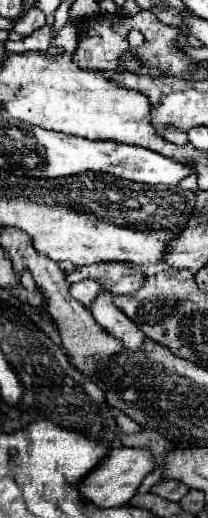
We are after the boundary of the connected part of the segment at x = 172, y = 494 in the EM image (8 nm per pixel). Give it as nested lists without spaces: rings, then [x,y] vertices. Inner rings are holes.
[[[162,480],[162,482],[158,482],[158,484],[154,484],[150,488],[150,492],[158,494],[158,496],[162,496],[166,500],[174,500],[174,502],[178,502],[188,490],[190,488],[184,482],[178,482],[178,480]]]

